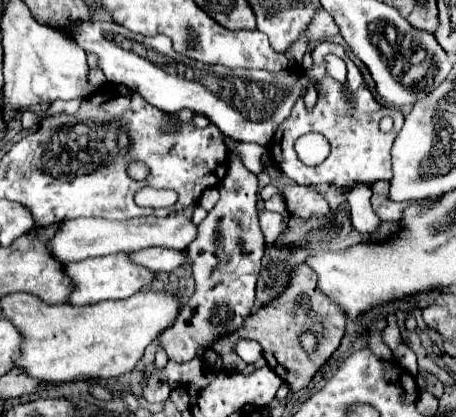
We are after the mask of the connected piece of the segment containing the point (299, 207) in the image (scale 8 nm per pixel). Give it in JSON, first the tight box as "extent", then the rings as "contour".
{"extent":[282,185,330,219],"contour":[[[284,185],[282,187],[282,195],[286,199],[286,207],[290,211],[290,215],[294,217],[302,217],[302,219],[310,219],[310,217],[330,217],[330,207],[326,203],[326,199],[304,185]]]}

